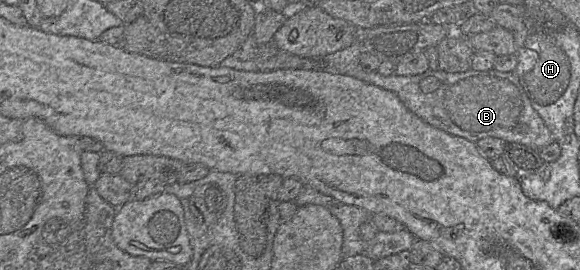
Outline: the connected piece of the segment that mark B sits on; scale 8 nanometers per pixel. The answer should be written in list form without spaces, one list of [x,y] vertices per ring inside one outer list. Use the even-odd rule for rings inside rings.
[[[359,31],[358,33],[358,38],[348,47],[337,51],[333,54],[327,55],[323,58],[320,58],[321,61],[321,68],[324,71],[330,72],[330,73],[335,73],[335,74],[341,74],[341,75],[347,75],[347,76],[351,76],[354,77],[356,79],[359,79],[361,81],[364,81],[366,83],[369,84],[373,84],[375,86],[381,87],[383,89],[386,90],[390,90],[394,93],[397,94],[397,96],[400,98],[400,100],[404,103],[404,105],[414,114],[416,114],[418,117],[420,117],[423,121],[425,121],[426,123],[441,129],[451,135],[454,136],[459,136],[462,138],[465,138],[471,142],[478,142],[480,139],[486,138],[486,137],[497,137],[500,138],[502,140],[504,140],[507,143],[519,143],[519,144],[524,144],[527,145],[533,149],[539,150],[540,148],[547,146],[551,143],[554,142],[553,137],[551,135],[550,130],[548,129],[548,127],[545,125],[543,119],[540,117],[540,115],[536,112],[536,110],[532,107],[530,100],[528,98],[528,96],[526,95],[524,89],[522,88],[518,77],[516,76],[515,72],[500,72],[495,70],[494,68],[487,70],[487,71],[477,71],[477,70],[473,70],[473,69],[469,69],[466,72],[459,72],[459,73],[450,73],[450,72],[445,72],[442,70],[427,70],[426,72],[422,73],[422,74],[417,74],[414,76],[397,76],[395,74],[391,75],[391,76],[383,76],[380,75],[377,71],[376,72],[365,72],[361,66],[360,66],[360,62],[359,62],[359,57],[361,52],[363,51],[362,46],[360,44],[360,34],[362,31]]]

